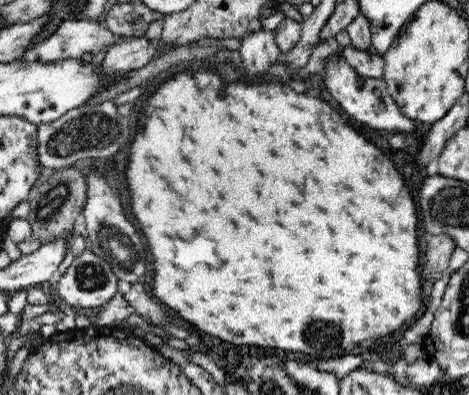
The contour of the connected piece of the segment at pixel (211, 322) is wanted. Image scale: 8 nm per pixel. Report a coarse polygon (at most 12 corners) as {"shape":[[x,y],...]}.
{"shape":[[160,78],[153,297],[343,359],[423,309],[419,211],[325,100]]}

